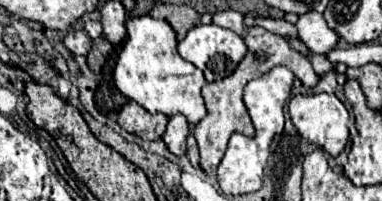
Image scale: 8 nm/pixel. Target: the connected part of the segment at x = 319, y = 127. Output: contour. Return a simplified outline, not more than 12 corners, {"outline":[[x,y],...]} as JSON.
{"outline":[[297,94],[289,116],[333,158],[350,114],[335,94]]}

